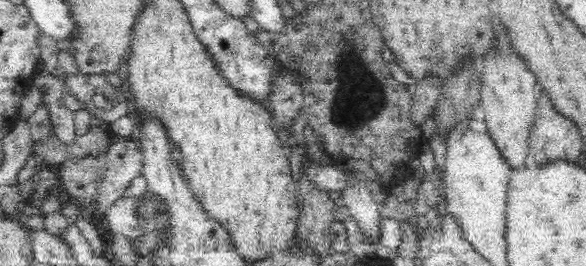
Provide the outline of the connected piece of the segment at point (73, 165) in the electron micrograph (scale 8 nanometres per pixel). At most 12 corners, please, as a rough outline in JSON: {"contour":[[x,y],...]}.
{"contour":[[133,138],[66,159],[57,184],[100,222],[143,176]]}

